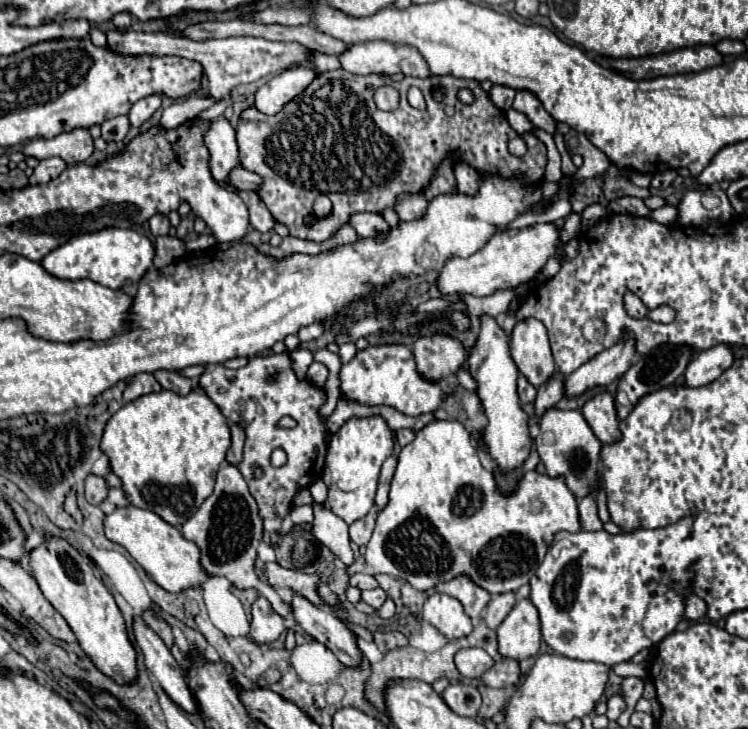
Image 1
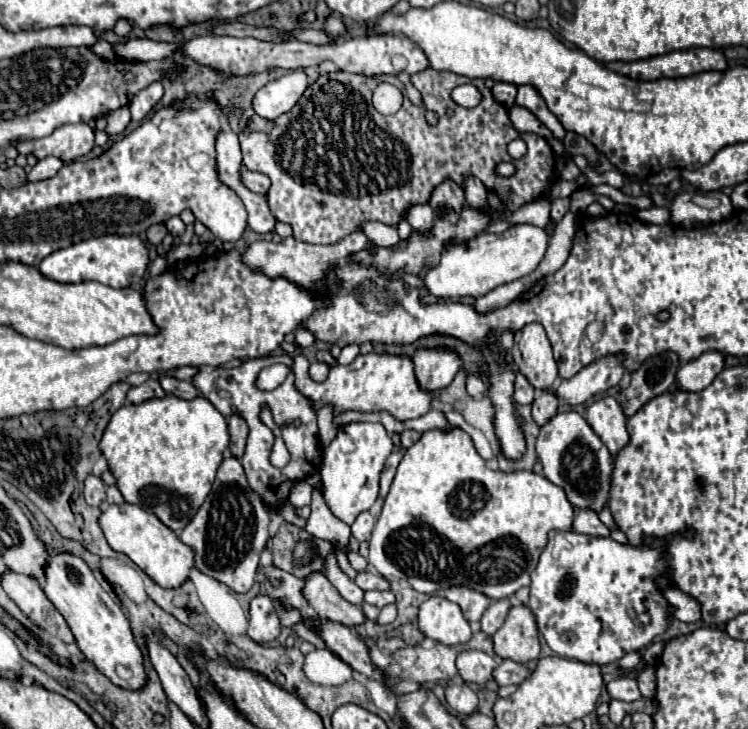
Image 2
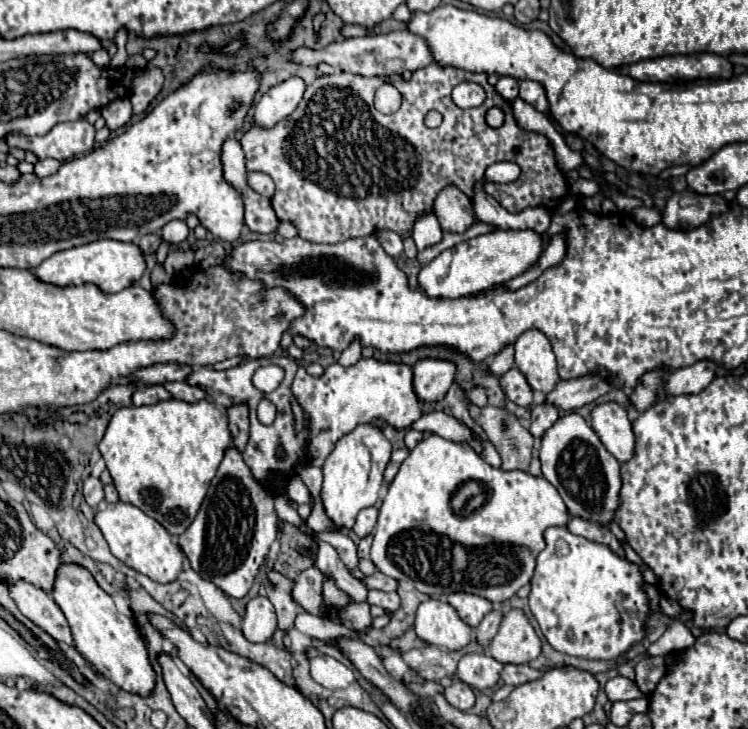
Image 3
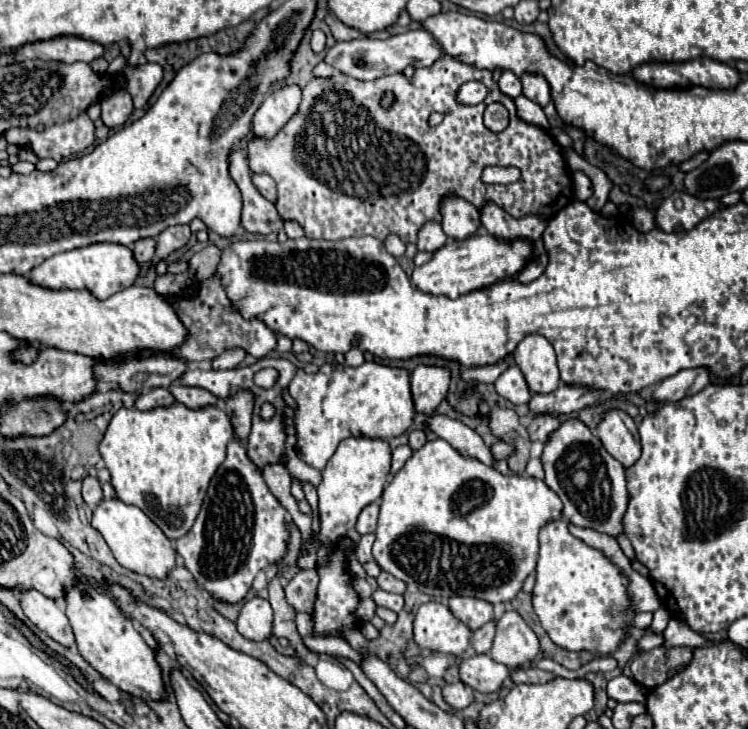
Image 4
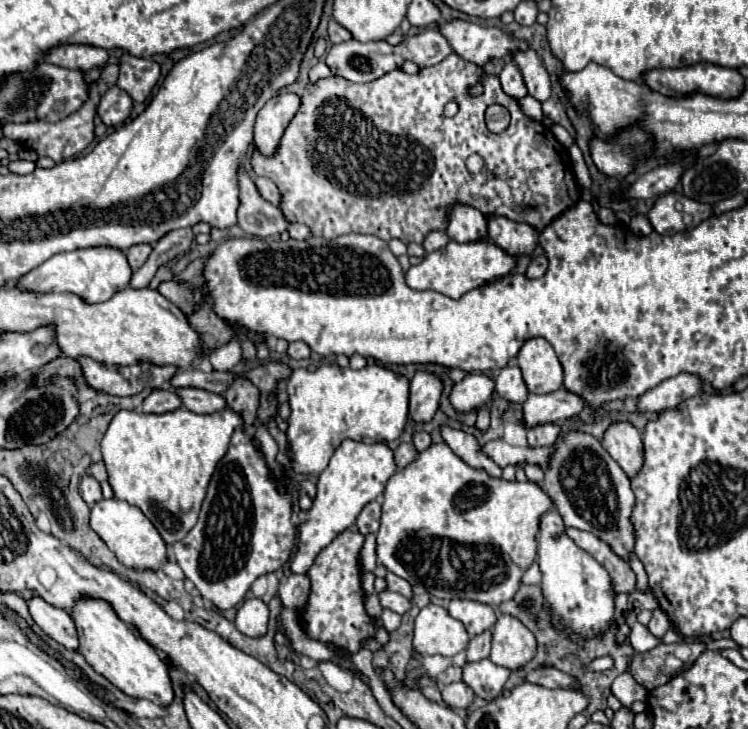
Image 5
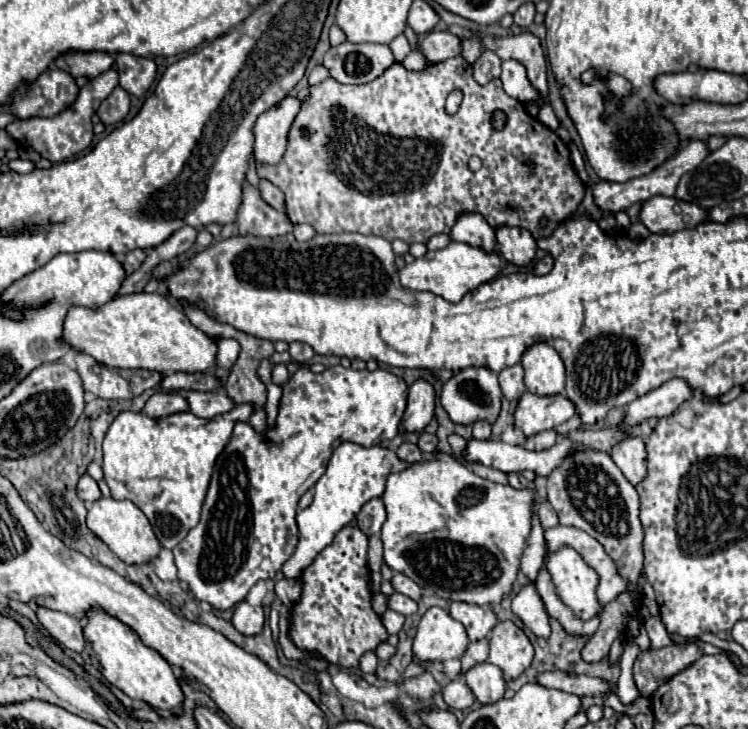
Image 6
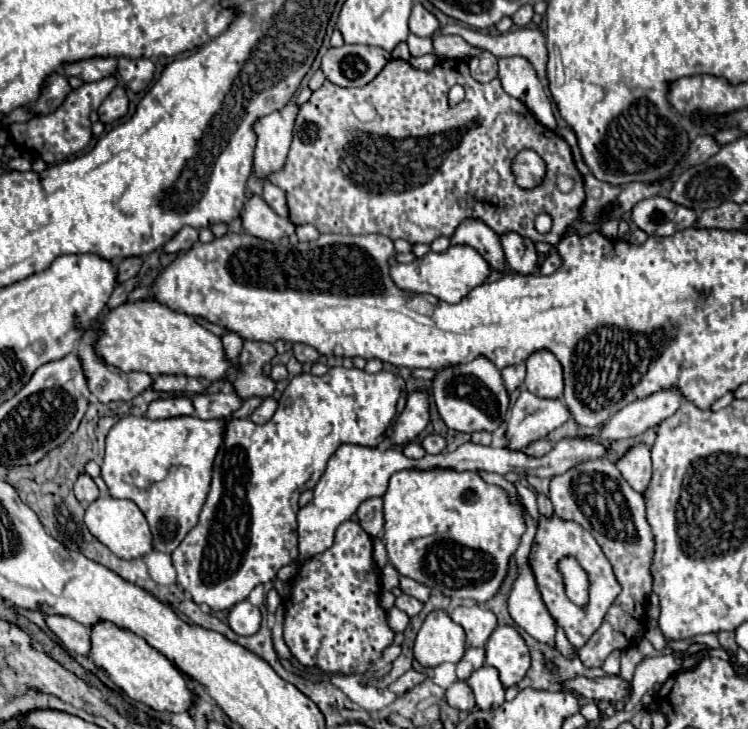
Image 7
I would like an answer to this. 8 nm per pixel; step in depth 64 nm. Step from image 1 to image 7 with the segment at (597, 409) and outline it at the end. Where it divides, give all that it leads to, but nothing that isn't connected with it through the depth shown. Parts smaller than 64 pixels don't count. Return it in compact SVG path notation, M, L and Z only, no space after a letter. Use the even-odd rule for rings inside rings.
M636 444L626 450L626 454L616 462L618 470L622 472L624 480L636 490L644 492L652 476L652 460L650 448L646 444Z

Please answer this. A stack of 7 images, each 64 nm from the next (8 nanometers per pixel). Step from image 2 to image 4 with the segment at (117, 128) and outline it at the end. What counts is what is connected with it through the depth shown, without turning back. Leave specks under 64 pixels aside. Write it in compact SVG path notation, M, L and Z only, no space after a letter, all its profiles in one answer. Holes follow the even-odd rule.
M118 90L112 96L104 98L102 102L102 120L108 128L116 128L116 126L124 126L126 120L130 118L134 106L132 106L132 98L128 96L128 92Z

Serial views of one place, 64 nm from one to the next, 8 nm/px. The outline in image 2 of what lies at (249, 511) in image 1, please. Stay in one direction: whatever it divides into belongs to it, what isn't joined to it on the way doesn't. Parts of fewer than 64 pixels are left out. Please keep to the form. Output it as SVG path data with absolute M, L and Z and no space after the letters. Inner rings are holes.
M228 456L218 468L212 492L208 494L206 502L180 532L180 540L194 548L196 568L200 572L224 582L234 592L248 592L256 578L260 552L270 540L268 522L268 506L264 506L260 498L248 488L240 460Z

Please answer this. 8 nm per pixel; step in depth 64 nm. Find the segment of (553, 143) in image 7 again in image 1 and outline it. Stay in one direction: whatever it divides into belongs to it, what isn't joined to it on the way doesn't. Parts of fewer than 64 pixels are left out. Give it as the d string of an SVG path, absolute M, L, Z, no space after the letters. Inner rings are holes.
M342 68L316 76L316 80L300 96L292 98L278 114L266 116L258 112L254 106L242 110L236 128L238 156L242 166L262 178L262 184L258 188L260 200L266 204L266 208L270 210L276 222L282 222L284 226L290 228L292 236L300 236L314 242L324 242L326 238L330 238L338 226L348 224L354 212L380 214L386 206L388 208L394 206L396 194L402 192L418 194L434 178L440 160L452 150L458 150L458 160L468 162L478 172L496 172L500 176L526 174L528 182L540 182L546 168L546 146L532 132L524 132L520 138L526 140L528 150L524 156L514 156L508 152L508 142L516 136L520 134L516 134L510 128L504 112L492 104L492 100L476 80L460 80L454 76L432 76L432 78L404 78L402 82L392 82L390 78L380 74L356 76L344 72ZM366 84L372 84L374 90L386 84L396 88L400 92L400 106L392 112L380 110L374 104L374 94L366 90ZM410 86L422 90L426 100L426 110L416 110L408 104L406 92ZM434 86L442 86L444 100L436 102L432 98ZM462 88L474 92L472 104L462 104L460 100L456 100L456 92ZM320 194L332 200L334 206L332 214L326 218L316 218L314 224L304 226L304 216L312 214L314 198Z

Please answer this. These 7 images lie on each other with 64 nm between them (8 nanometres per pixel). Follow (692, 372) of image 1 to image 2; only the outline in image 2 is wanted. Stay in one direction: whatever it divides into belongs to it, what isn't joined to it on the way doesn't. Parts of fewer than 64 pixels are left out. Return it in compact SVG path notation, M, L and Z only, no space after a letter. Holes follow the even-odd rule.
M704 352L704 356L682 364L682 368L676 374L676 380L682 390L700 392L724 370L724 366L726 356L720 356L720 352Z

